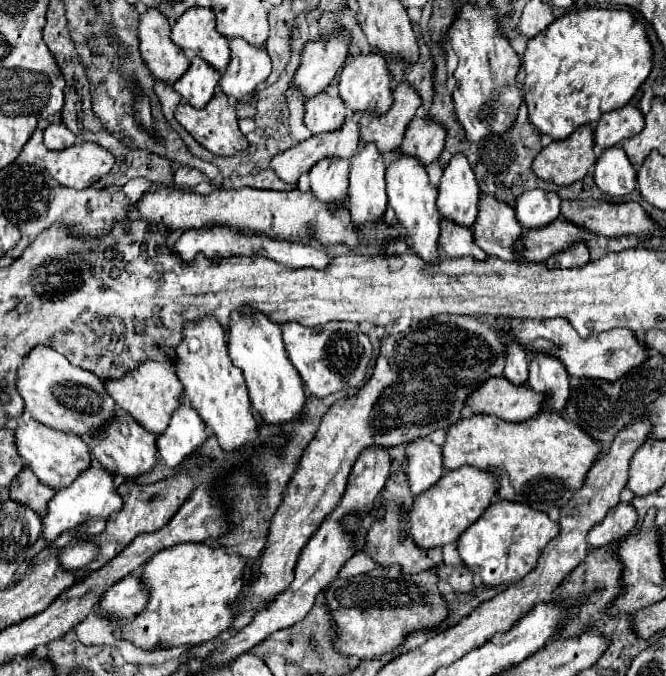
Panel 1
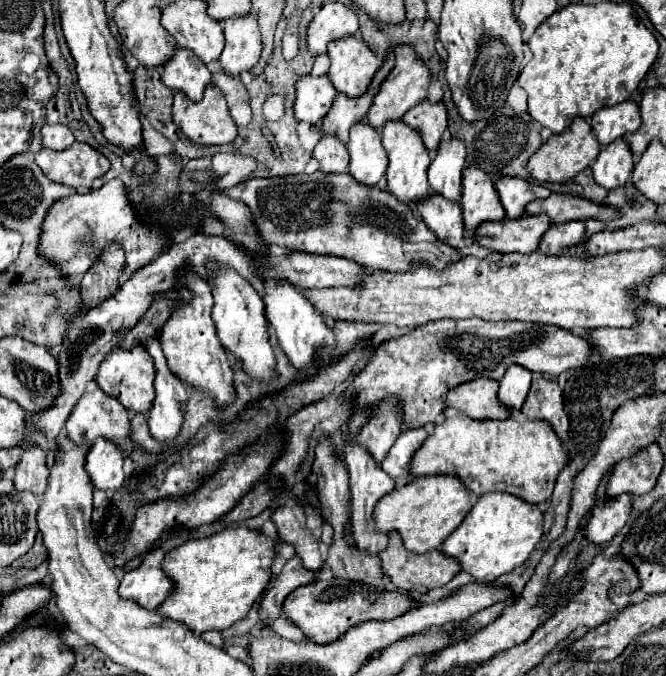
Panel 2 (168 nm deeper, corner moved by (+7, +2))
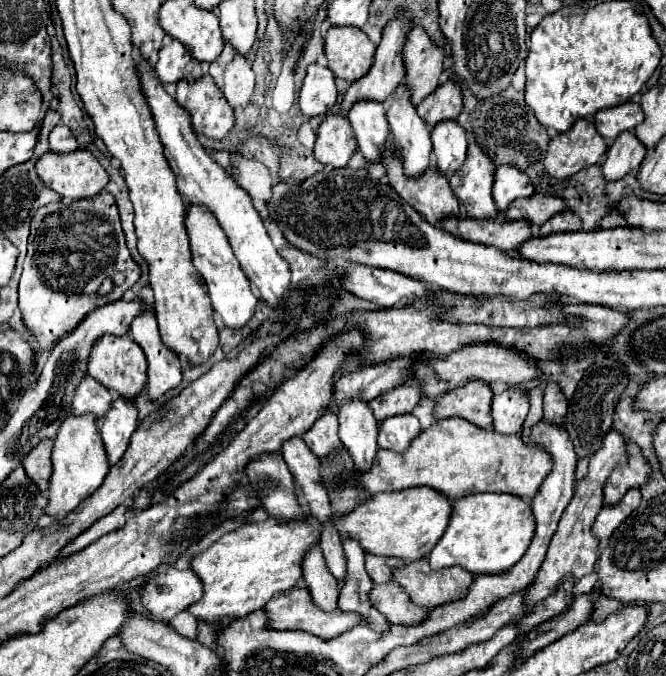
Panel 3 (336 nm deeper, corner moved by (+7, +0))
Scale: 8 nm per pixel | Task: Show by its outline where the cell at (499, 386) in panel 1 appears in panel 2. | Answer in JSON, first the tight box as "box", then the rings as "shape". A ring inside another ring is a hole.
{"box":[446,378,508,420],"shape":[[[476,378],[452,388],[446,394],[446,406],[472,416],[474,420],[506,420],[508,408],[498,404],[498,382],[492,378]]]}

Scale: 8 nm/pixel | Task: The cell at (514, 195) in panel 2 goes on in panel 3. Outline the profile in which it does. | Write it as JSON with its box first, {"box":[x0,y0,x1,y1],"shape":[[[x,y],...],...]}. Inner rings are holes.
{"box":[494,166,534,212],"shape":[[[500,166],[496,168],[496,182],[494,182],[494,202],[500,212],[506,212],[508,206],[518,198],[528,198],[534,194],[534,186],[530,178],[514,166]]]}

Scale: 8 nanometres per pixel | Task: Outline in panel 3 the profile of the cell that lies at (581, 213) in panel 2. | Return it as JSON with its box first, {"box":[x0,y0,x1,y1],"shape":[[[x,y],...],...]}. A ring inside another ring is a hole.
{"box":[506,194,568,226],"shape":[[[534,194],[530,198],[518,198],[516,202],[512,202],[512,206],[506,210],[506,218],[508,220],[528,220],[536,226],[542,226],[554,214],[560,214],[564,210],[568,210],[568,206],[562,198]]]}

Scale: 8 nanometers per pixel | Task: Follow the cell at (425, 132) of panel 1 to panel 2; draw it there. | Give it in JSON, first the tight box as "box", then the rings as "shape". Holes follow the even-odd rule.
{"box":[404,100,448,152],"shape":[[[422,100],[414,108],[410,108],[410,112],[404,116],[404,122],[422,134],[424,146],[432,152],[438,148],[448,126],[448,112],[442,102],[432,104],[428,100]]]}

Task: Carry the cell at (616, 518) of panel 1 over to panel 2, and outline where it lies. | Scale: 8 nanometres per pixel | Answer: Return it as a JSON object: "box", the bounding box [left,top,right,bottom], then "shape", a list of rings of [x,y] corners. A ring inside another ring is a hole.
{"box":[584,494,630,544],"shape":[[[620,494],[618,498],[604,498],[590,512],[584,536],[588,542],[608,544],[626,524],[630,516],[630,494]]]}

